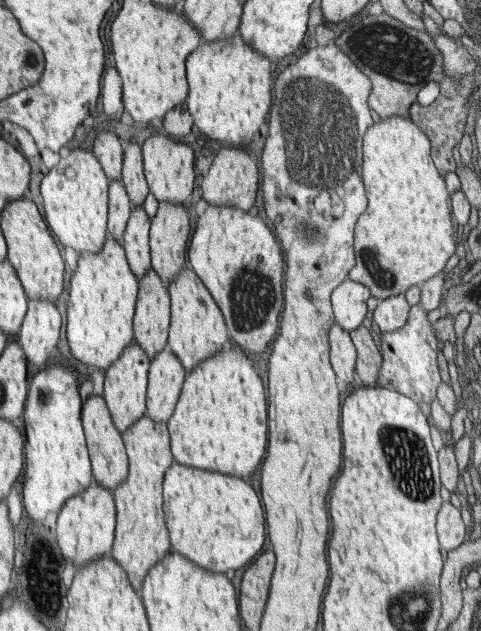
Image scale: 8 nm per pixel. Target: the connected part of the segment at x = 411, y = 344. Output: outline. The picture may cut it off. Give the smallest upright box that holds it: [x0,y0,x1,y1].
[376,303,442,403]

